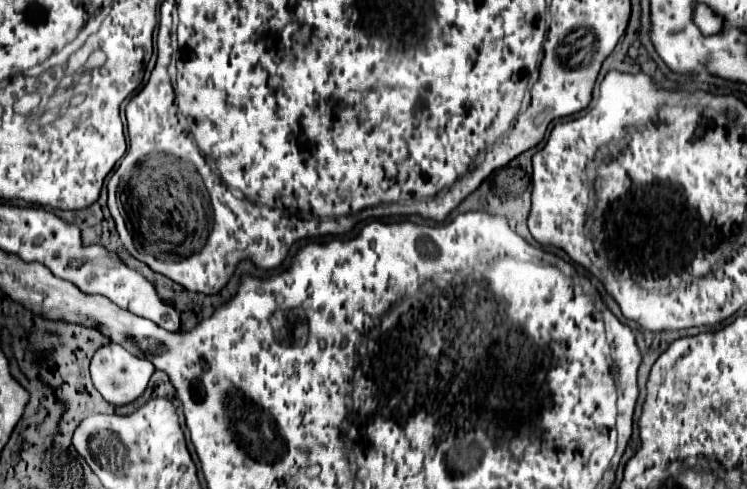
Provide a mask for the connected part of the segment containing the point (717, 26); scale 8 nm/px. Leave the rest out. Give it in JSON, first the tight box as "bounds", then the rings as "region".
{"bounds":[695,5,723,35],"region":[[[697,5],[695,7],[695,23],[699,25],[699,29],[705,35],[713,35],[713,33],[723,29],[723,19],[719,15],[715,15],[713,11],[709,11],[707,5]]]}

